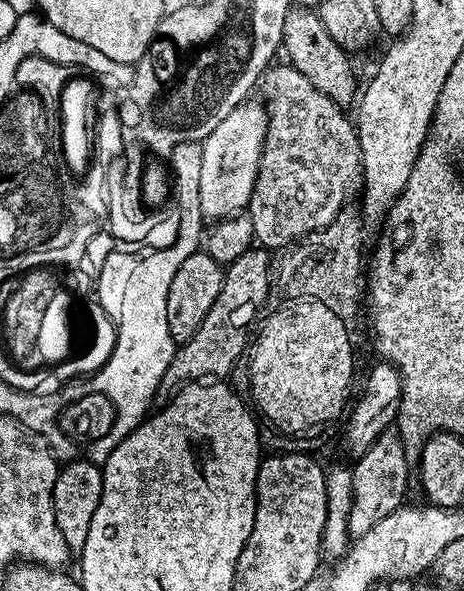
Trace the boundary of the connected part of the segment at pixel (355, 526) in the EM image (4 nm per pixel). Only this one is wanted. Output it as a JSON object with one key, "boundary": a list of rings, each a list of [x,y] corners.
{"boundary":[[[395,430],[386,431],[361,455],[352,468],[353,505],[350,507],[349,529],[352,538],[359,538],[369,533],[377,522],[395,512],[404,504],[407,489],[407,468],[409,462],[399,433]]]}

